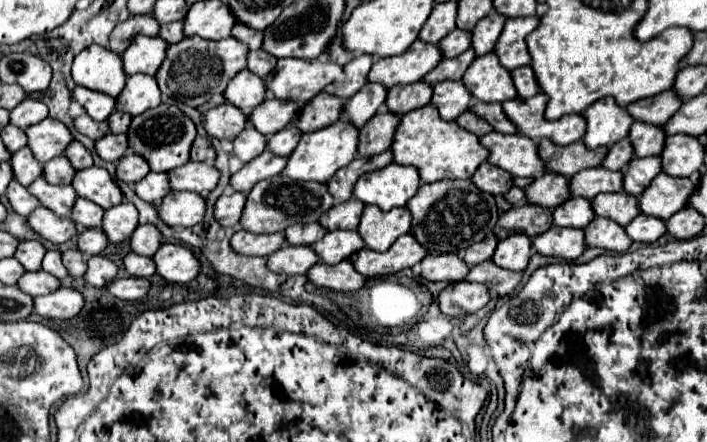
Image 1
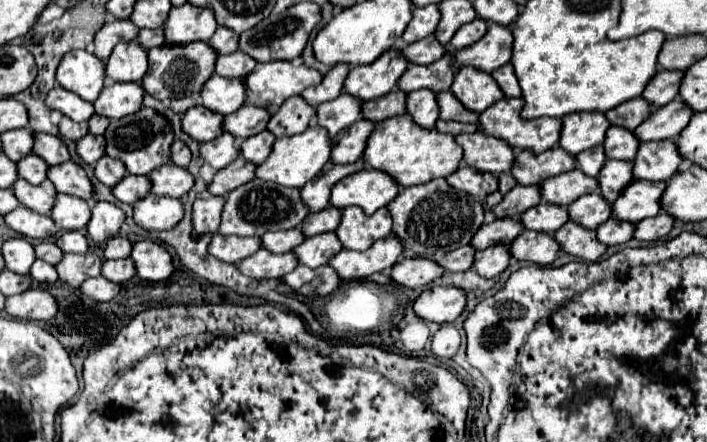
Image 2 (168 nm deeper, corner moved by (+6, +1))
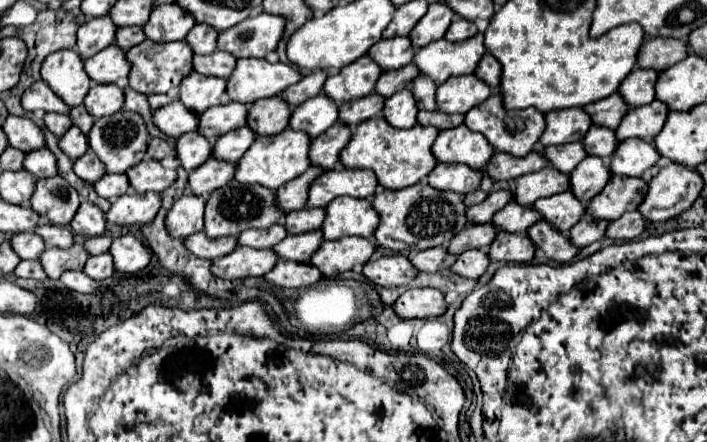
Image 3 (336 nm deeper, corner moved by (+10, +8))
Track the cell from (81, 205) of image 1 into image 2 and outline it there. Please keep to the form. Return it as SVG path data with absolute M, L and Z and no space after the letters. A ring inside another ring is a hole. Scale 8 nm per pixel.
M57 194L51 218L61 230L83 230L89 224L91 208L85 200L67 194Z

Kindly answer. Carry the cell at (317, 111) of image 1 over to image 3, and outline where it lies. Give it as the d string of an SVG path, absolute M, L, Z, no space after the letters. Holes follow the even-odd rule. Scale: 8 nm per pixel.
M281 97L259 99L247 111L247 125L255 135L277 135L289 123L291 109Z

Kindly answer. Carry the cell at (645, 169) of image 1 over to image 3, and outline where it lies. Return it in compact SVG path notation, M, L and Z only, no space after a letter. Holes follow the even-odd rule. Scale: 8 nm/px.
M585 157L571 173L569 173L569 183L571 183L571 191L573 195L581 201L587 203L593 195L597 195L597 191L601 191L601 187L605 187L607 179L609 179L609 169L603 163L603 159L597 157Z

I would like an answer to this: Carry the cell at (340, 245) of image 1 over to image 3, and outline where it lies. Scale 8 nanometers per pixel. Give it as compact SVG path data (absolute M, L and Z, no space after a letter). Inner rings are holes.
M311 231L311 233L301 233L301 235L287 235L281 243L273 247L279 259L289 259L297 263L309 263L313 251L321 243L321 231Z

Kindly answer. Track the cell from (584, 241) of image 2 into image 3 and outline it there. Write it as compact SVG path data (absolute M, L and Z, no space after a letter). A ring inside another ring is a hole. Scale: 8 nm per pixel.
M545 221L533 223L533 227L527 229L527 237L537 249L541 247L545 255L557 263L569 263L579 253L577 247L569 247L569 239L565 239L563 233L553 231L553 227L549 227Z

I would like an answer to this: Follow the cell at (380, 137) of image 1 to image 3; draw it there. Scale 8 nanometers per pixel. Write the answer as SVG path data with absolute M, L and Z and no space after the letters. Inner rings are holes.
M335 123L333 127L329 127L329 131L321 133L317 139L311 141L309 145L309 161L315 167L321 167L325 171L333 169L333 165L339 161L337 155L341 151L341 147L345 147L345 143L349 141L351 129L341 127L341 123Z

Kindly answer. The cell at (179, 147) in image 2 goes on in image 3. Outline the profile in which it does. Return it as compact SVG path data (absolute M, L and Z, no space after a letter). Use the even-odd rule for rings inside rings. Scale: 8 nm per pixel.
M151 139L147 145L147 155L161 161L167 155L173 155L173 143L169 139Z

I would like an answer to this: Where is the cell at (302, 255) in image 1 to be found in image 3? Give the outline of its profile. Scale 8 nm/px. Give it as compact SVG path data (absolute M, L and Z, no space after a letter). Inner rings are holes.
M235 247L229 255L223 255L211 263L211 273L221 279L245 279L261 277L277 263L277 255L271 249L259 251L249 247Z

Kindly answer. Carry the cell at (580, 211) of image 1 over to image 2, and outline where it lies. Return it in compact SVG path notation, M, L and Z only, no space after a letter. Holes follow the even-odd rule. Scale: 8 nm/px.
M543 202L541 206L535 206L533 210L527 210L525 214L521 214L521 220L525 222L527 230L553 234L569 220L569 214L565 208L561 208L557 204Z

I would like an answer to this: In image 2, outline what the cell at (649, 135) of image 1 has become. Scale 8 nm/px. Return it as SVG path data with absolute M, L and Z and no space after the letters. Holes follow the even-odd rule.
M611 126L605 138L605 156L615 160L633 160L637 156L639 140L637 136L621 126Z

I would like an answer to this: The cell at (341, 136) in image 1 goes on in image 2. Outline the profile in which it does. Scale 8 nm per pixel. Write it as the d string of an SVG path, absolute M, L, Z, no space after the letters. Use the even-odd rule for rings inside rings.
M309 126L303 134L289 136L289 138L277 138L273 144L271 156L263 164L257 166L255 174L261 180L271 180L271 182L277 182L281 186L303 188L331 160L331 150L333 150L333 142L329 138L329 132L321 126Z

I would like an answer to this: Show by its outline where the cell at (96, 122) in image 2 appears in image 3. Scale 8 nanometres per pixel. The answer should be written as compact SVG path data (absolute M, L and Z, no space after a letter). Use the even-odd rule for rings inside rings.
M77 105L77 107L73 107L71 111L69 111L69 117L71 117L71 123L75 125L75 127L79 127L85 135L89 133L89 127L93 125L93 117L85 111L85 105Z

